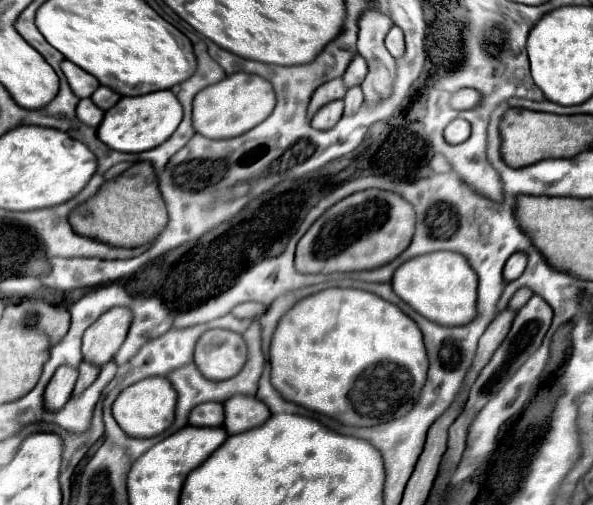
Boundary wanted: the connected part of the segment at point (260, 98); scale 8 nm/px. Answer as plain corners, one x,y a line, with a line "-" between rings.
236,72
196,94
192,120
196,132
206,138
234,138
252,130
262,120
266,120
272,114
274,106
276,106
276,94
266,78
256,74

